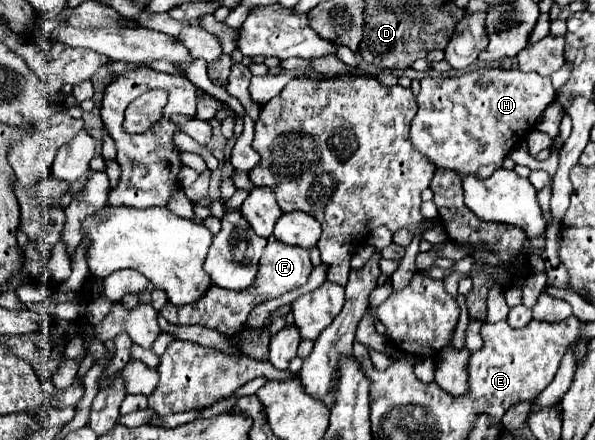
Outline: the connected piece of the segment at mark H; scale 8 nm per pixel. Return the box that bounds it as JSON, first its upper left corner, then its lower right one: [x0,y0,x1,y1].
[410,69,556,179]

